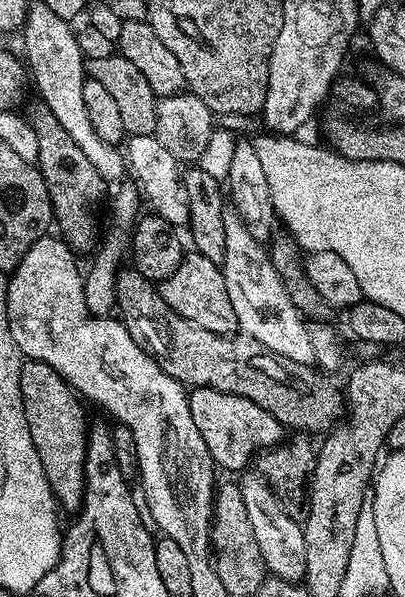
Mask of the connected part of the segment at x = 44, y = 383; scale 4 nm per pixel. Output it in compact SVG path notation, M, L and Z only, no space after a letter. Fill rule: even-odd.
M29 360L22 363L20 392L24 400L24 416L28 420L28 432L32 432L32 444L36 444L36 456L40 456L40 464L54 493L54 501L63 511L81 511L82 500L86 497L88 421L82 411L83 403L79 395L56 371L48 368L48 364Z

